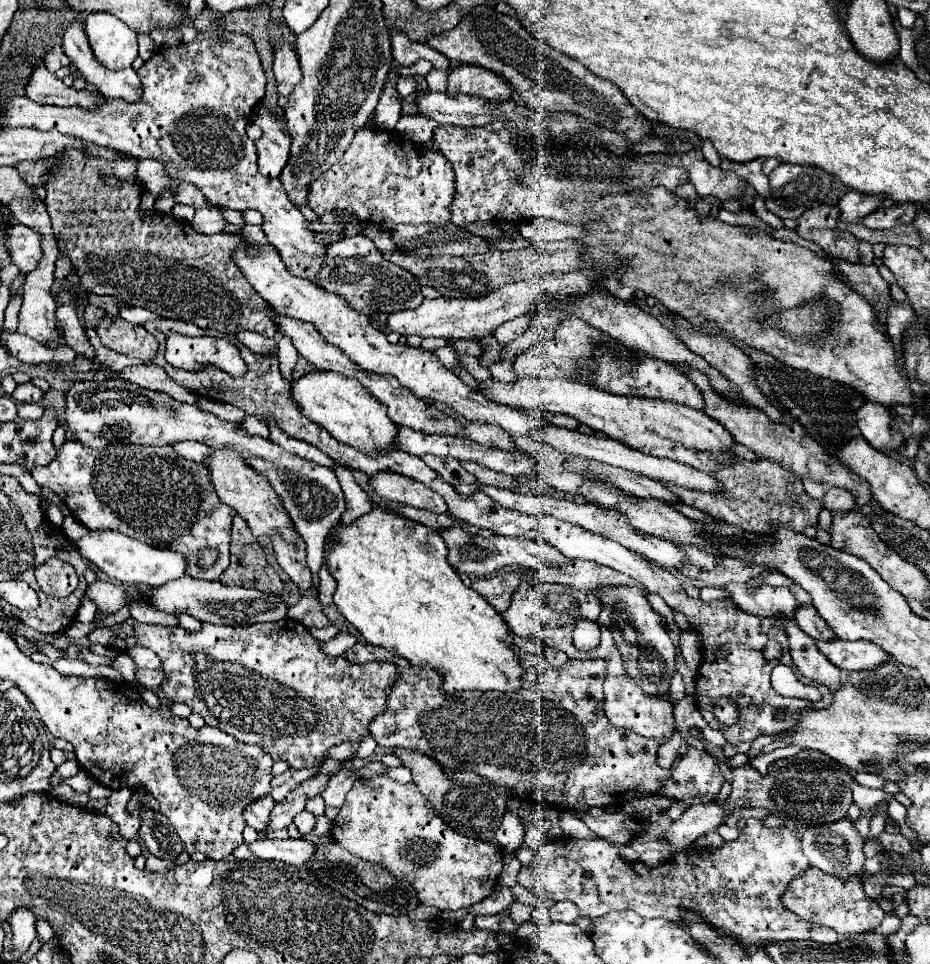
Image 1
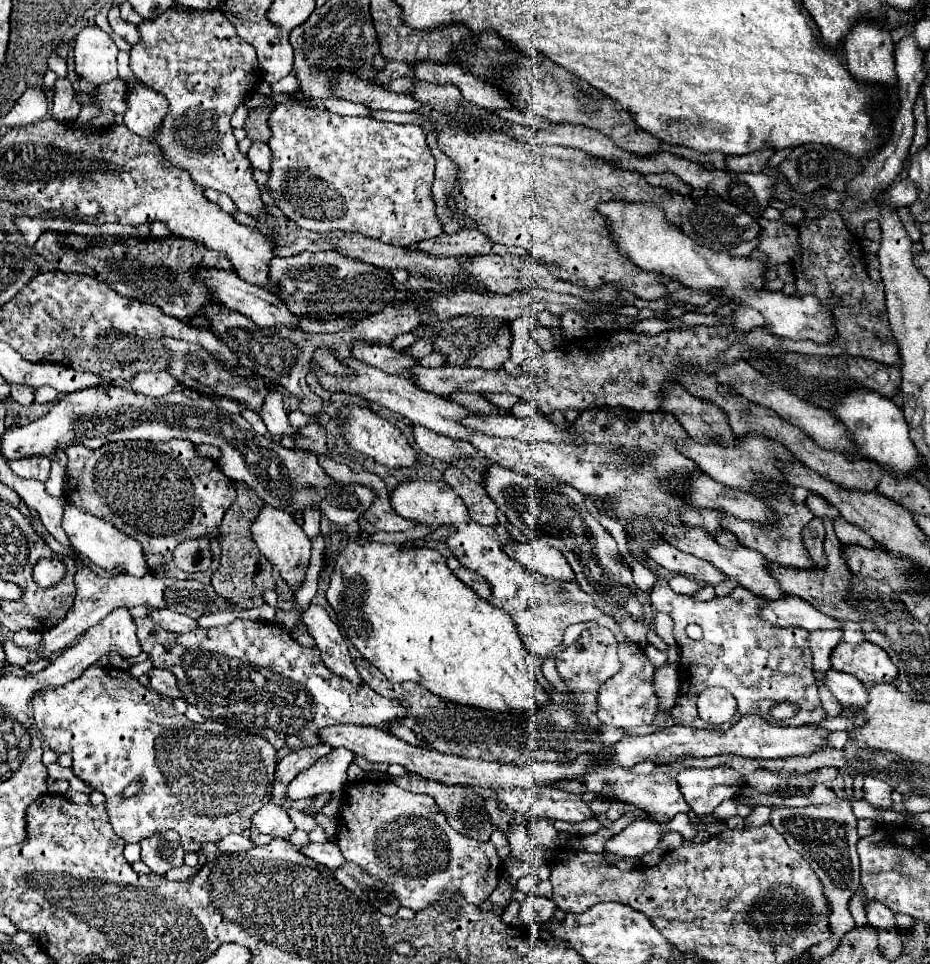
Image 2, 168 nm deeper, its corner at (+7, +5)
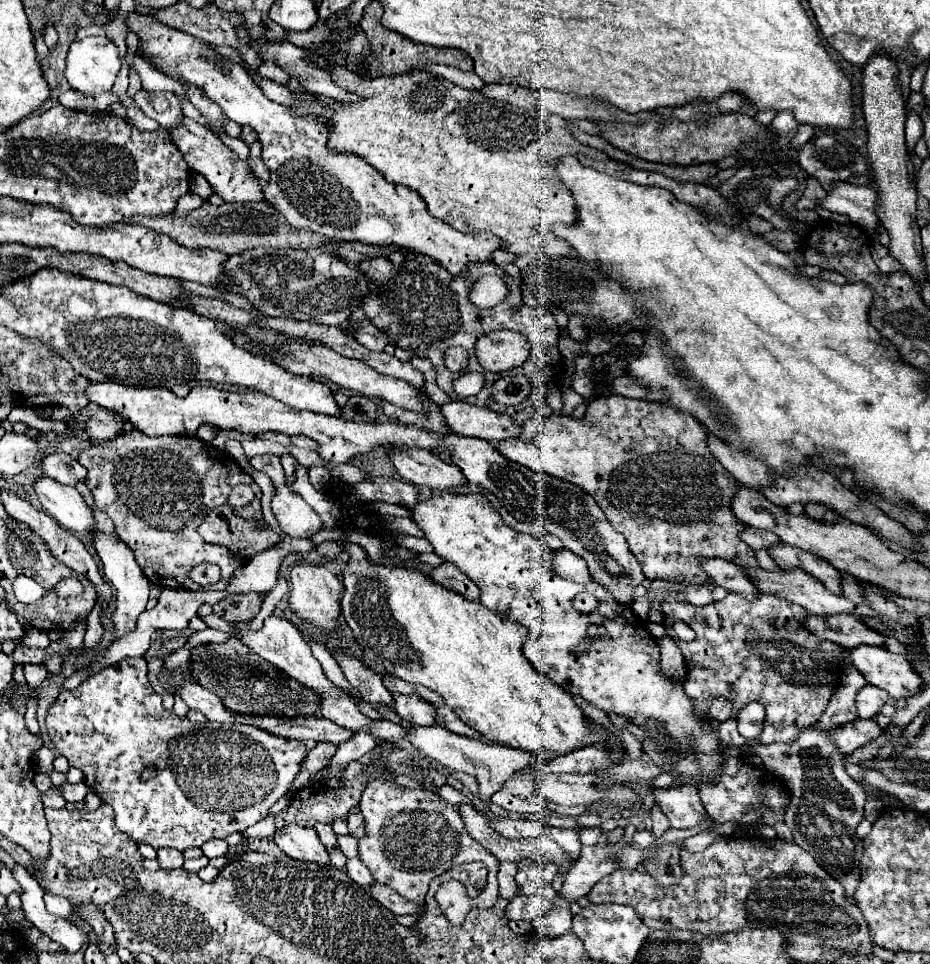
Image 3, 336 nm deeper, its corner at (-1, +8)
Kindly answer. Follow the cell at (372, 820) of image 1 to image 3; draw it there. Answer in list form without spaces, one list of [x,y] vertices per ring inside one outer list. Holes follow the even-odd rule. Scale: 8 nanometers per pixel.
[[[374,780],[366,786],[360,800],[360,812],[366,822],[368,836],[358,840],[360,860],[366,864],[374,880],[394,888],[400,896],[424,904],[428,884],[454,864],[484,862],[488,868],[488,884],[472,900],[473,908],[492,908],[498,900],[498,866],[496,856],[486,852],[464,828],[456,808],[442,798],[424,790],[410,790],[392,782]]]

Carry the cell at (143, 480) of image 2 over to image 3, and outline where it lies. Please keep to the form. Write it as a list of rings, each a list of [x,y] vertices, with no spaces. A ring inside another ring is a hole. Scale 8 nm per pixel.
[[[132,430],[104,446],[88,446],[80,452],[78,462],[88,470],[86,476],[86,486],[90,488],[92,496],[94,496],[94,504],[106,512],[112,522],[114,522],[114,530],[116,534],[132,548],[132,552],[136,554],[136,560],[140,564],[140,568],[144,570],[144,576],[160,588],[186,588],[186,590],[194,590],[194,582],[186,576],[190,568],[194,568],[200,562],[216,562],[220,566],[220,582],[214,584],[214,590],[224,590],[226,582],[230,580],[232,572],[242,566],[242,560],[236,558],[236,554],[232,554],[226,546],[216,546],[216,544],[208,544],[204,542],[204,538],[198,534],[198,526],[204,522],[204,518],[208,516],[210,510],[222,506],[228,502],[228,494],[236,484],[250,484],[252,488],[256,488],[256,498],[252,504],[236,508],[234,512],[238,516],[244,516],[248,520],[254,520],[258,526],[264,524],[262,518],[262,506],[260,506],[260,498],[262,498],[262,490],[256,486],[256,482],[250,478],[248,472],[244,472],[236,460],[232,460],[232,456],[222,450],[218,450],[216,446],[202,442],[198,438],[192,436],[158,436],[158,438],[150,438],[138,430]]]

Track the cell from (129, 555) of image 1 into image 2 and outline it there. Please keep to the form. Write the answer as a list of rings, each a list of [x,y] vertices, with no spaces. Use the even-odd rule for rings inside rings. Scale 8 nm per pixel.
[[[66,505],[64,509],[64,519],[62,519],[62,527],[72,543],[72,547],[76,549],[78,555],[82,555],[84,559],[88,559],[90,563],[94,563],[96,567],[102,567],[106,569],[108,573],[112,571],[122,571],[122,573],[128,573],[128,575],[134,575],[134,577],[142,577],[150,571],[146,559],[144,559],[144,549],[140,547],[140,543],[130,535],[122,535],[116,527],[112,527],[112,523],[100,519],[100,517],[94,517],[90,513],[82,513],[80,509],[76,509],[74,505]]]

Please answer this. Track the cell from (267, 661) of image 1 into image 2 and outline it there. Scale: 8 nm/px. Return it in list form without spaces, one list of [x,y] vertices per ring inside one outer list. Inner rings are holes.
[[[146,617],[142,619],[142,631],[138,631],[136,635],[154,667],[168,669],[176,675],[184,701],[188,705],[194,705],[204,719],[228,723],[228,727],[240,727],[250,735],[260,735],[268,739],[276,749],[288,747],[290,751],[298,751],[302,747],[318,745],[320,729],[330,725],[380,727],[384,721],[406,717],[406,709],[402,709],[396,699],[386,699],[378,695],[366,683],[360,683],[360,687],[352,687],[348,679],[332,673],[324,665],[318,647],[300,645],[286,629],[282,629],[274,621],[234,619],[230,625],[224,627],[196,627],[190,633],[176,635],[164,631],[160,625],[152,623],[150,617]]]

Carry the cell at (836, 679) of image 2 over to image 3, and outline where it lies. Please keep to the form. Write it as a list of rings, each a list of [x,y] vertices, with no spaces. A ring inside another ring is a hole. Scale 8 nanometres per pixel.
[[[870,684],[864,686],[856,696],[858,716],[860,718],[874,718],[888,700],[890,700],[890,696],[886,692],[880,692],[880,688],[874,688]]]

